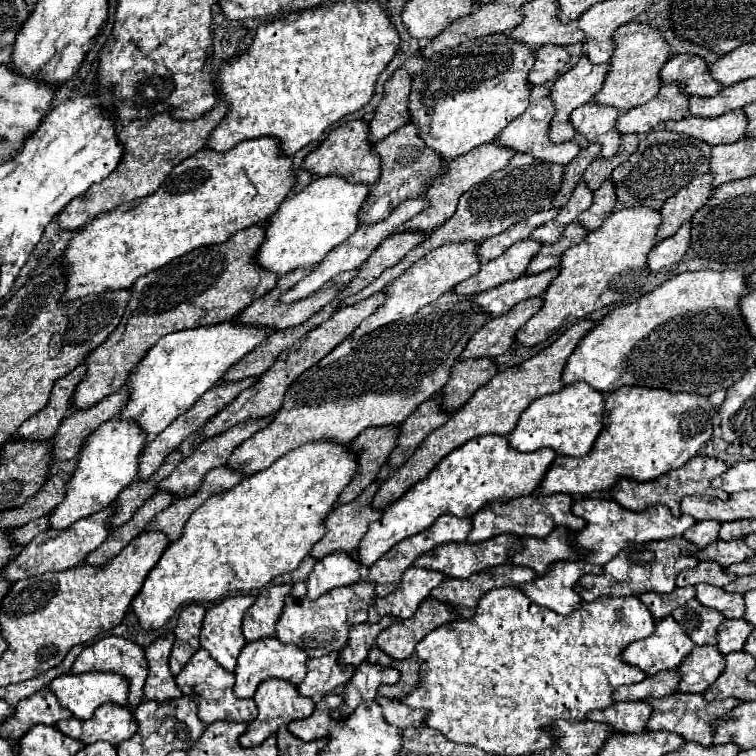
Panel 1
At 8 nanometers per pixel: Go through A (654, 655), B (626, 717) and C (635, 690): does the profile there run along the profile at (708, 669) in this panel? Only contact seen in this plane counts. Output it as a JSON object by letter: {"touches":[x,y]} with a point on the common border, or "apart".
{"A":{"touches":[685,656]},"B":"apart","C":{"touches":[679,679]}}

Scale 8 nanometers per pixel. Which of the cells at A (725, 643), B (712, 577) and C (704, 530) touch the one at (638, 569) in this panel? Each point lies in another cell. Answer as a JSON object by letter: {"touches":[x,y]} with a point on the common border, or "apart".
{"A":"apart","B":{"touches":[692,567]},"C":{"touches":[686,539]}}

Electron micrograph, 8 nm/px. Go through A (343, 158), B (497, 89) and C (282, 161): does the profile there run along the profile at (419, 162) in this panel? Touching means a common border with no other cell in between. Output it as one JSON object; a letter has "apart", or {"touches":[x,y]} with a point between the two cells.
{"A":{"touches":[380,162]},"B":{"touches":[425,142]},"C":"apart"}

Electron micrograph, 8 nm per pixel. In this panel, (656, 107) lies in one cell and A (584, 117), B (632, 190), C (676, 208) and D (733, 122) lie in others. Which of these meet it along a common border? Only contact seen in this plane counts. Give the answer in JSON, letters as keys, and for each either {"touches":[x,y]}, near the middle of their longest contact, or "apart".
{"A":{"touches":[615,124]},"B":{"touches":[651,131]},"C":"apart","D":{"touches":[673,119]}}

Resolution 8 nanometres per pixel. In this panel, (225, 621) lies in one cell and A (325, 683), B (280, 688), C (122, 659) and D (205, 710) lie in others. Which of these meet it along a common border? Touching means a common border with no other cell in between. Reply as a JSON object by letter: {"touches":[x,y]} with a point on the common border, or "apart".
{"A":"apart","B":"apart","C":"apart","D":{"touches":[216,659]}}

